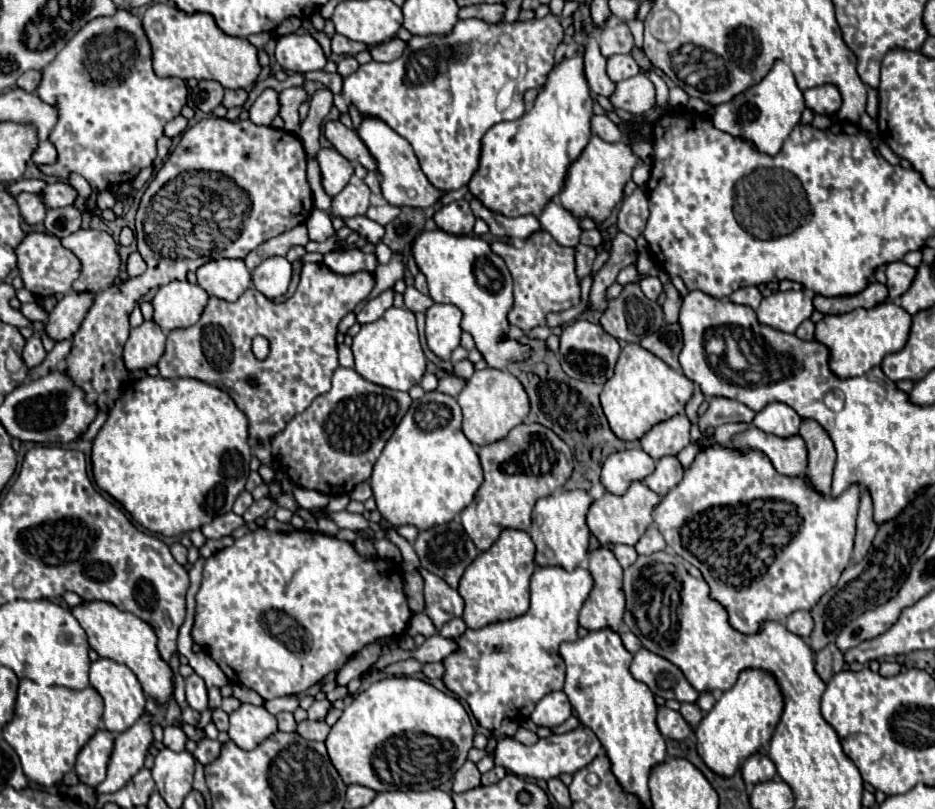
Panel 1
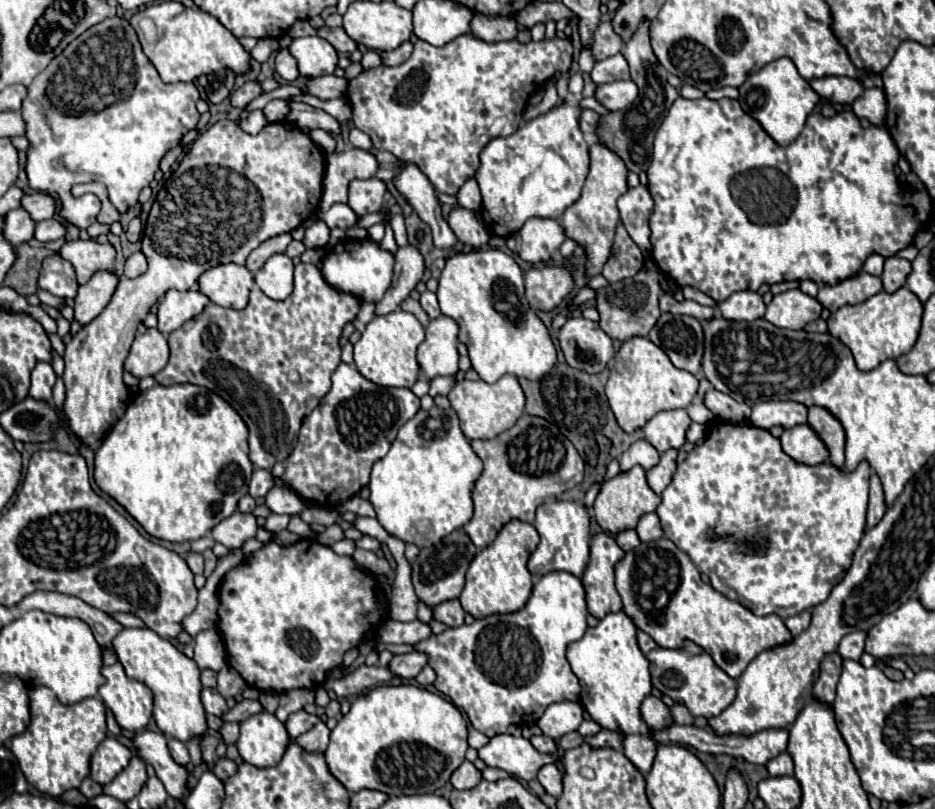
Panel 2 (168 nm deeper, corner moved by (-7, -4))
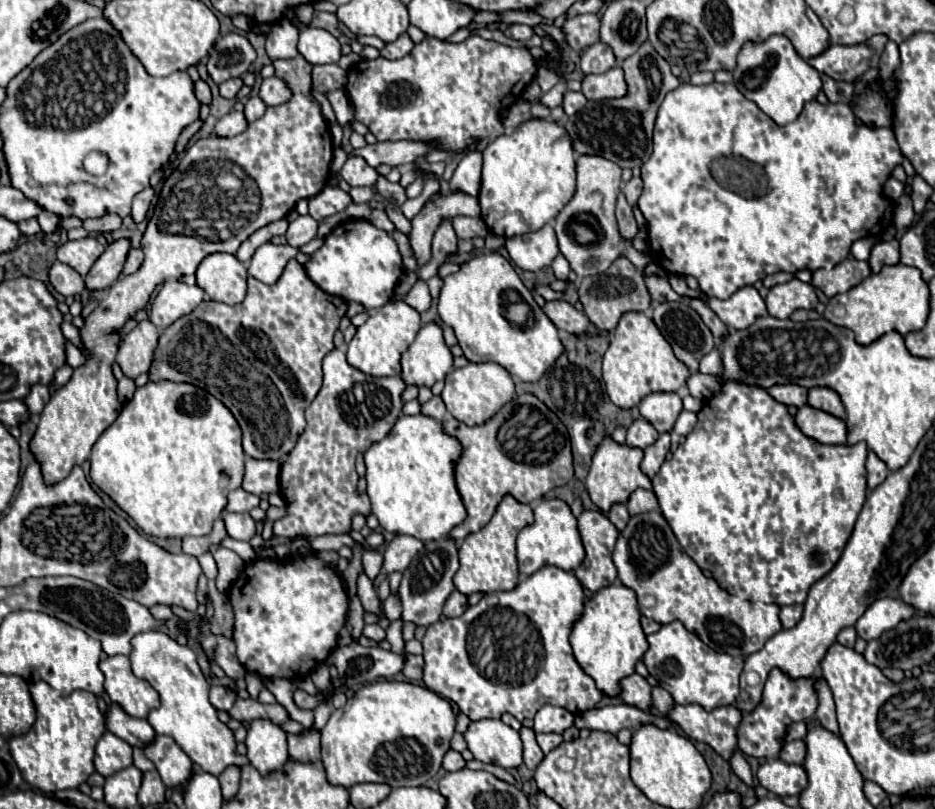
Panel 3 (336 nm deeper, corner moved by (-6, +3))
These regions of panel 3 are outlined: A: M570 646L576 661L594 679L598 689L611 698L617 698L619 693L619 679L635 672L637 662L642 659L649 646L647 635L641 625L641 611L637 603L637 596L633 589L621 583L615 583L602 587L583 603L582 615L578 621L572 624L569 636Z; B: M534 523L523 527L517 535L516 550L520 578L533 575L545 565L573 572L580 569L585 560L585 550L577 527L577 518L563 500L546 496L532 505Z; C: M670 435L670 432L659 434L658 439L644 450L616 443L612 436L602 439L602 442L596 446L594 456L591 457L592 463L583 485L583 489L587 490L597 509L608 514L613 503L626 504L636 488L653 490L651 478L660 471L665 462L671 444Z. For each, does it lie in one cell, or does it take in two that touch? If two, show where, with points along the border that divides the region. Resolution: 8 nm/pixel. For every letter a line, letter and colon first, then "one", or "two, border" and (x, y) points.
A: one
B: one
C: two, border (643, 450), (639, 468), (650, 478)

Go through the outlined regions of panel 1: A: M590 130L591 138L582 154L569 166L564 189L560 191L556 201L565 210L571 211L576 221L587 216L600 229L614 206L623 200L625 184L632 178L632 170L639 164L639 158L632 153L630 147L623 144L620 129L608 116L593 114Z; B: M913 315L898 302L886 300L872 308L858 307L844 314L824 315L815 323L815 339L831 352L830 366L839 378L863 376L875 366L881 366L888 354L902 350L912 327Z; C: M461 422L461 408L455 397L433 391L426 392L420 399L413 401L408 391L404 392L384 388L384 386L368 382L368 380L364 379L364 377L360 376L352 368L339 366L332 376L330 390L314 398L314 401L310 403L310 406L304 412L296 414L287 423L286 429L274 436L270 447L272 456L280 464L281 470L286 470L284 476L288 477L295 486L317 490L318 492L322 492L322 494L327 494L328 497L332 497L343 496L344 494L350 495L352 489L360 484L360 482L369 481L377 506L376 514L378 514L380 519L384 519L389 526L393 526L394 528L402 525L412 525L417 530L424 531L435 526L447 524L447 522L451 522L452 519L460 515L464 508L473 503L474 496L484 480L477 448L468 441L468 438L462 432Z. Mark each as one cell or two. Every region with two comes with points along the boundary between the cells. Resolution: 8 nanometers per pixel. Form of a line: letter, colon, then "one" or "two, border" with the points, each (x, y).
A: two, border (592, 134), (595, 133), (606, 141), (620, 141)
B: one
C: two, border (413, 401), (395, 426), (391, 436), (383, 445), (371, 469), (369, 480)

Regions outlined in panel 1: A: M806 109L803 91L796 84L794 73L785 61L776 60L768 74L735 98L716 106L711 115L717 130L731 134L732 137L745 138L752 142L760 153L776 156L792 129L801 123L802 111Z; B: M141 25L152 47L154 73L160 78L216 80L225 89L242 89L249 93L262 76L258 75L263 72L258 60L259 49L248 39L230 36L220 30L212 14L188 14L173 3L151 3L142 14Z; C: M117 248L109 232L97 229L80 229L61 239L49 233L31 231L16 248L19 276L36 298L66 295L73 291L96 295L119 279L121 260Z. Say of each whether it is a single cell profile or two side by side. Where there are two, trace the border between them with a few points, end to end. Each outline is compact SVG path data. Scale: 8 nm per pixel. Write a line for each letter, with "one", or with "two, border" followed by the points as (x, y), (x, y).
A: one
B: one
C: two, border (61, 239), (59, 241), (73, 253), (80, 265), (78, 276), (72, 282), (73, 290)

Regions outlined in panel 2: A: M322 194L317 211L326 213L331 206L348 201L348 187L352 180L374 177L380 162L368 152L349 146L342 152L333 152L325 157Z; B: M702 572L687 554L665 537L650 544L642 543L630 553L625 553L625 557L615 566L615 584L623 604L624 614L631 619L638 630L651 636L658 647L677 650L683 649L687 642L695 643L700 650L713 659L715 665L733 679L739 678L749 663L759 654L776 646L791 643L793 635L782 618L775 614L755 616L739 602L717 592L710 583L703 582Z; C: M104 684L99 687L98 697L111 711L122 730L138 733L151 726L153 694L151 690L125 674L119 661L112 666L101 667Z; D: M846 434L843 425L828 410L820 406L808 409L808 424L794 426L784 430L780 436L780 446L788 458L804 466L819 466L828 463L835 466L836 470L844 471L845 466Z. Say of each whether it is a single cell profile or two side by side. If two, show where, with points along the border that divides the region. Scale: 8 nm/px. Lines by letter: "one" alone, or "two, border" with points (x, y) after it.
A: one
B: one
C: one
D: two, border (808, 424), (826, 447), (828, 462)

